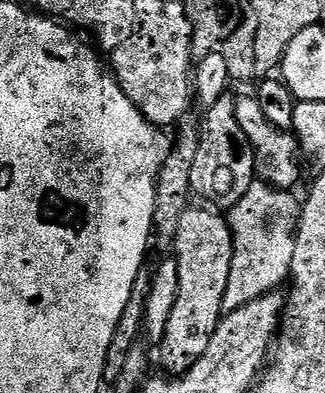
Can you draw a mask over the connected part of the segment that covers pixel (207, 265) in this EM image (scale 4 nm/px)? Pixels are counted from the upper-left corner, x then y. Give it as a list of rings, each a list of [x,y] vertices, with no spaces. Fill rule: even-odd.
[[[191,206],[180,218],[180,230],[172,249],[172,259],[178,267],[180,286],[176,290],[176,306],[168,318],[164,338],[157,345],[163,373],[183,376],[208,350],[212,334],[216,334],[226,307],[226,292],[230,289],[230,267],[234,257],[234,230],[231,221],[213,206]]]

